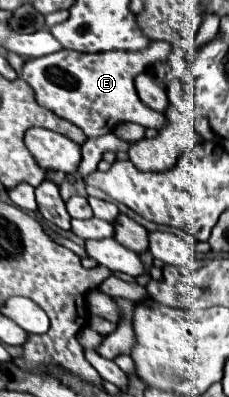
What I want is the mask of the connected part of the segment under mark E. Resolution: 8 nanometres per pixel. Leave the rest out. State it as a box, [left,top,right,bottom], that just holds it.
[23,41,171,137]

